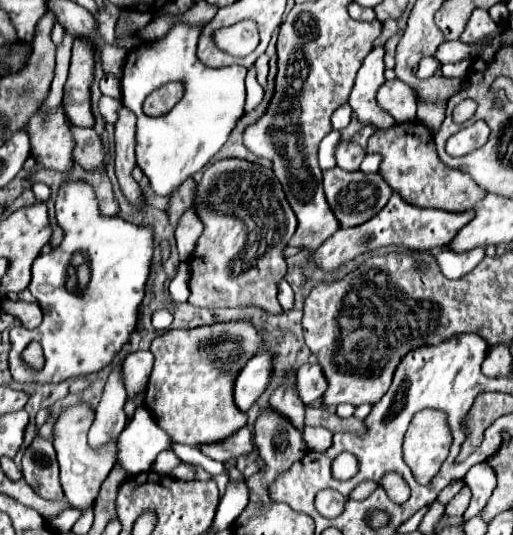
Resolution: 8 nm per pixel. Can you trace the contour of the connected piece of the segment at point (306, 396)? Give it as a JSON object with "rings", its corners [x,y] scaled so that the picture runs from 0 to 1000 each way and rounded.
{"rings":[[[591,680],[591,695],[579,695],[579,721],[591,755],[606,755],[637,729],[637,707],[622,680]]]}

